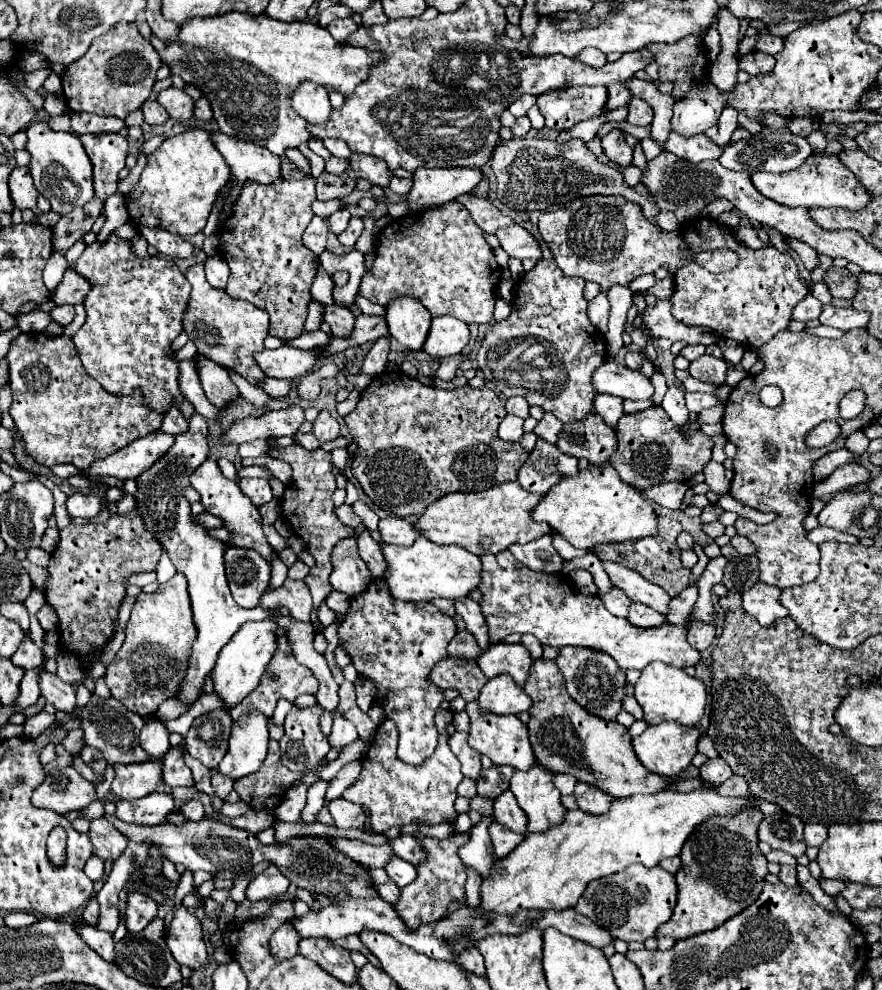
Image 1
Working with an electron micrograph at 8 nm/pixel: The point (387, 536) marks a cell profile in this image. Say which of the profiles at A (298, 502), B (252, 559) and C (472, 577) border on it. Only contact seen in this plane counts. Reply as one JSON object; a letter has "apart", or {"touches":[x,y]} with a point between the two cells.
{"A":"apart","B":"apart","C":{"touches":[400,544]}}

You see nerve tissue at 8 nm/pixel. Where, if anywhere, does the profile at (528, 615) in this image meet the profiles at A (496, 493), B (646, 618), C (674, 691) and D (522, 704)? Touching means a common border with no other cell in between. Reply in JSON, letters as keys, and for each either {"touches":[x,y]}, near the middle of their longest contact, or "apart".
{"A":{"touches":[493,554]},"B":{"touches":[640,626]},"C":{"touches":[663,662]},"D":"apart"}

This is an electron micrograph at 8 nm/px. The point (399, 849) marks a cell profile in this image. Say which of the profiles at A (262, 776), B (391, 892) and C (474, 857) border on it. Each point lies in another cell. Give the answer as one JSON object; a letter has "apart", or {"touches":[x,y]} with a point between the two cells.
{"A":"apart","B":"apart","C":"apart"}

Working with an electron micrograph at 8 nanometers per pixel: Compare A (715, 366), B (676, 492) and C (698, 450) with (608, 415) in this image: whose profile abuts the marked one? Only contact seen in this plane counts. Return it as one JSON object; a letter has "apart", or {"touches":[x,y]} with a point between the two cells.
{"A":"apart","B":"apart","C":{"touches":[619,419]}}

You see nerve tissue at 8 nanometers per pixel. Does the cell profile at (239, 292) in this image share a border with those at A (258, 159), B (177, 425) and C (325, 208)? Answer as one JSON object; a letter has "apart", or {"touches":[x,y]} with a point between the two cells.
{"A":{"touches":[260,182]},"B":"apart","C":{"touches":[311,206]}}

